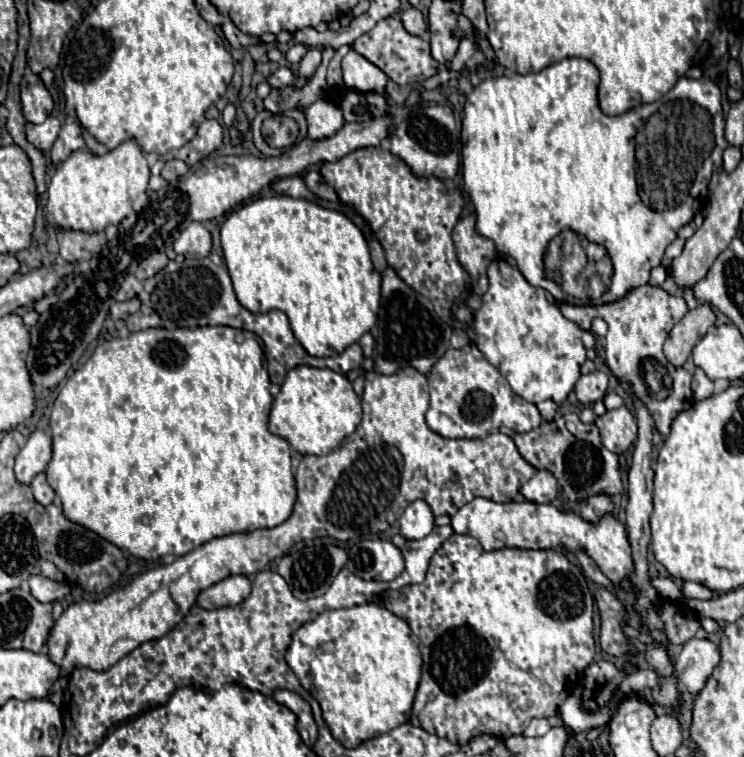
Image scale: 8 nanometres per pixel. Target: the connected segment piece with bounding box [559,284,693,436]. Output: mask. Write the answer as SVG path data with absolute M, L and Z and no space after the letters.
M641 286L623 296L617 302L601 306L573 306L567 302L559 304L565 318L573 320L583 330L588 330L593 318L603 318L609 326L607 332L607 366L611 372L633 384L635 394L647 404L657 424L657 430L667 436L673 418L685 410L685 402L691 402L691 374L685 368L677 368L667 362L663 344L671 328L687 314L685 300L681 296L669 296L665 290L655 286Z

